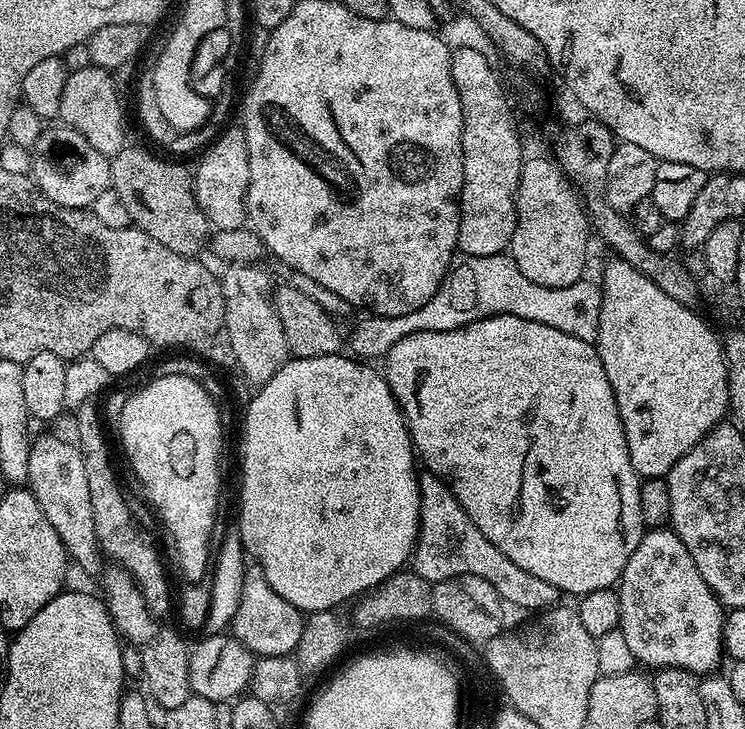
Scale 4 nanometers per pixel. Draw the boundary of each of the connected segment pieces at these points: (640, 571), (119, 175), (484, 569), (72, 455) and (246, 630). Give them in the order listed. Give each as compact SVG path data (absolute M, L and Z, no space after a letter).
M669 527L647 529L638 546L626 562L623 574L618 581L619 630L634 654L637 663L652 666L654 670L681 668L695 674L712 674L717 671L720 659L725 659L724 617L726 609L720 599L702 582L690 550L682 546L682 540Z
M125 146L117 156L111 157L110 186L118 198L122 198L126 210L130 210L130 218L135 227L150 234L150 238L158 238L162 246L170 246L170 250L178 254L196 258L204 248L204 239L210 233L210 225L192 189L193 173L175 164L175 159L169 159L163 160L144 148Z
M424 474L419 477L419 481L420 529L416 535L416 546L412 549L410 557L411 571L431 582L454 578L456 575L478 575L479 578L486 579L494 586L494 590L500 595L505 605L513 604L516 608L525 608L526 611L532 612L531 614L547 610L559 601L556 599L561 599L562 594L557 588L550 586L550 582L542 582L542 578L534 578L534 574L514 566L514 562L510 562L510 558L506 558L506 554L502 554L502 550L498 550L498 546L494 546L494 542L490 542L486 534L482 534L482 530L474 526L474 522L470 522L470 514L462 510L462 506L440 477Z
M60 438L35 439L29 454L27 485L42 512L54 527L67 550L69 559L88 572L96 571L102 561L97 532L94 530L94 512L91 509L90 486L87 485L86 466L79 447Z
M254 562L249 563L245 570L245 578L241 601L230 625L231 635L235 636L239 644L246 646L246 650L250 650L253 657L292 656L302 638L305 617L300 609L286 602L286 598L282 598L282 594L274 590L270 582L266 582L262 566Z

